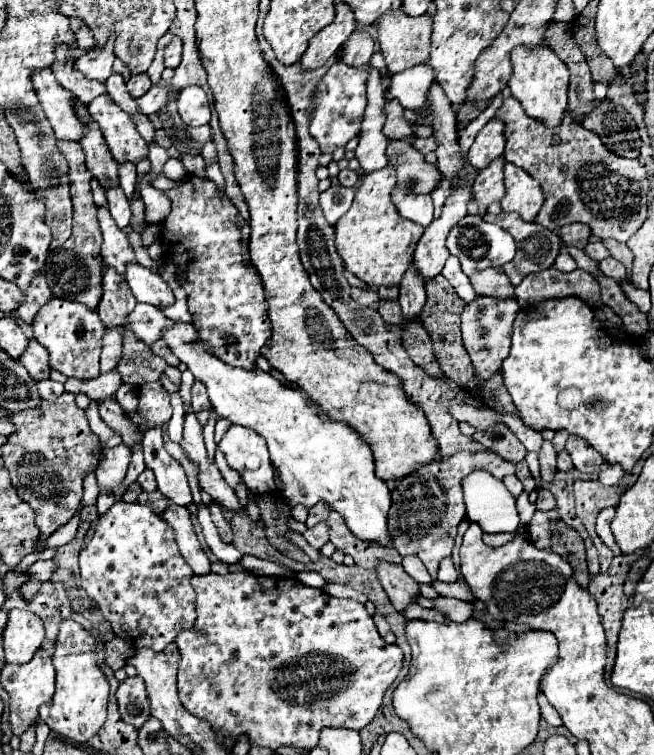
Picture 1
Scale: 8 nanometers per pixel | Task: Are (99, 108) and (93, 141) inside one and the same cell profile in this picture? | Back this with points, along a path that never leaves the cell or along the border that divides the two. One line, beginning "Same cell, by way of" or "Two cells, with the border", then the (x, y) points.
Two cells, with the border (87, 106), (86, 109), (89, 111), (92, 119), (96, 121), (97, 126), (99, 126), (101, 134), (108, 144), (110, 153), (112, 153), (115, 159)

